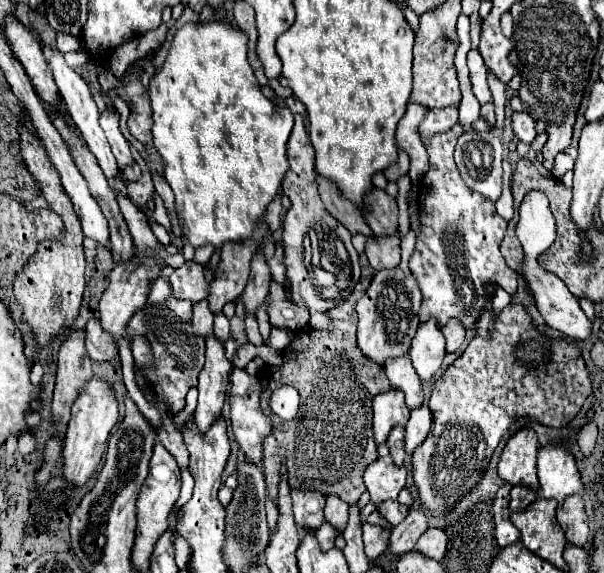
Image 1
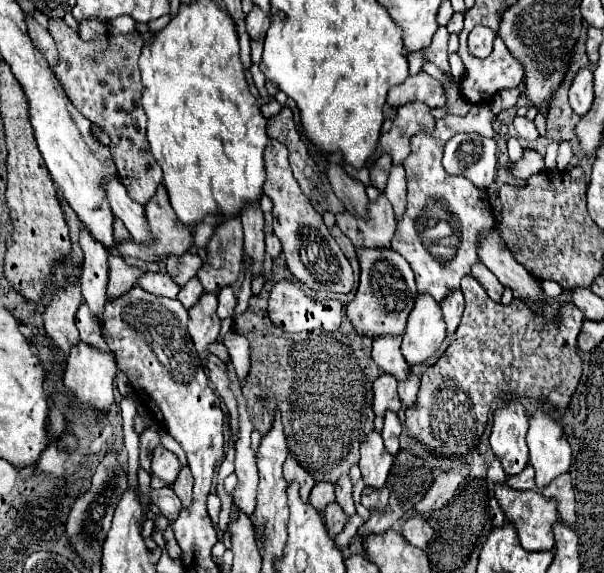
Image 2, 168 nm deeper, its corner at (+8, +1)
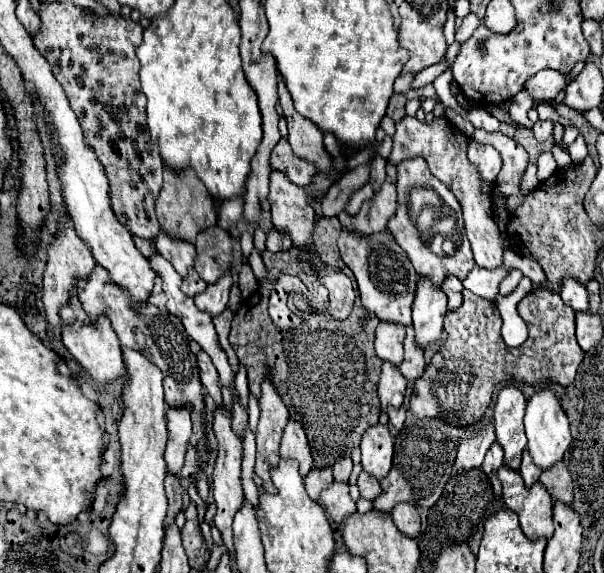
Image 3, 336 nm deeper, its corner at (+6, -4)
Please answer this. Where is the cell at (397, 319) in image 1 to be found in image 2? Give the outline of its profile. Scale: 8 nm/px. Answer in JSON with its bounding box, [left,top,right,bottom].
[347,247,417,335]

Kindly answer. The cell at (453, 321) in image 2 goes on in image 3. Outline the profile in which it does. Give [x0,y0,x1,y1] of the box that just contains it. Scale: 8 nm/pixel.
[441,276,463,310]

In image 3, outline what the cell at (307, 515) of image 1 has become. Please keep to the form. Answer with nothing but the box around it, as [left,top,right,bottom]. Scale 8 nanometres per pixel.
[281,420,313,478]

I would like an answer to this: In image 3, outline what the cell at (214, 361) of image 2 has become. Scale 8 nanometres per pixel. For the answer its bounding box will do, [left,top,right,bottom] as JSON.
[197,352,223,406]

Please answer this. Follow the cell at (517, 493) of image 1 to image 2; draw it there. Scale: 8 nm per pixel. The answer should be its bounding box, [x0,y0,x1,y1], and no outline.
[507,467,535,491]

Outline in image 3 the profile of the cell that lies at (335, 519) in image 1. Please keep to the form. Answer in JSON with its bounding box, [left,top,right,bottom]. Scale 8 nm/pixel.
[305,468,333,500]

